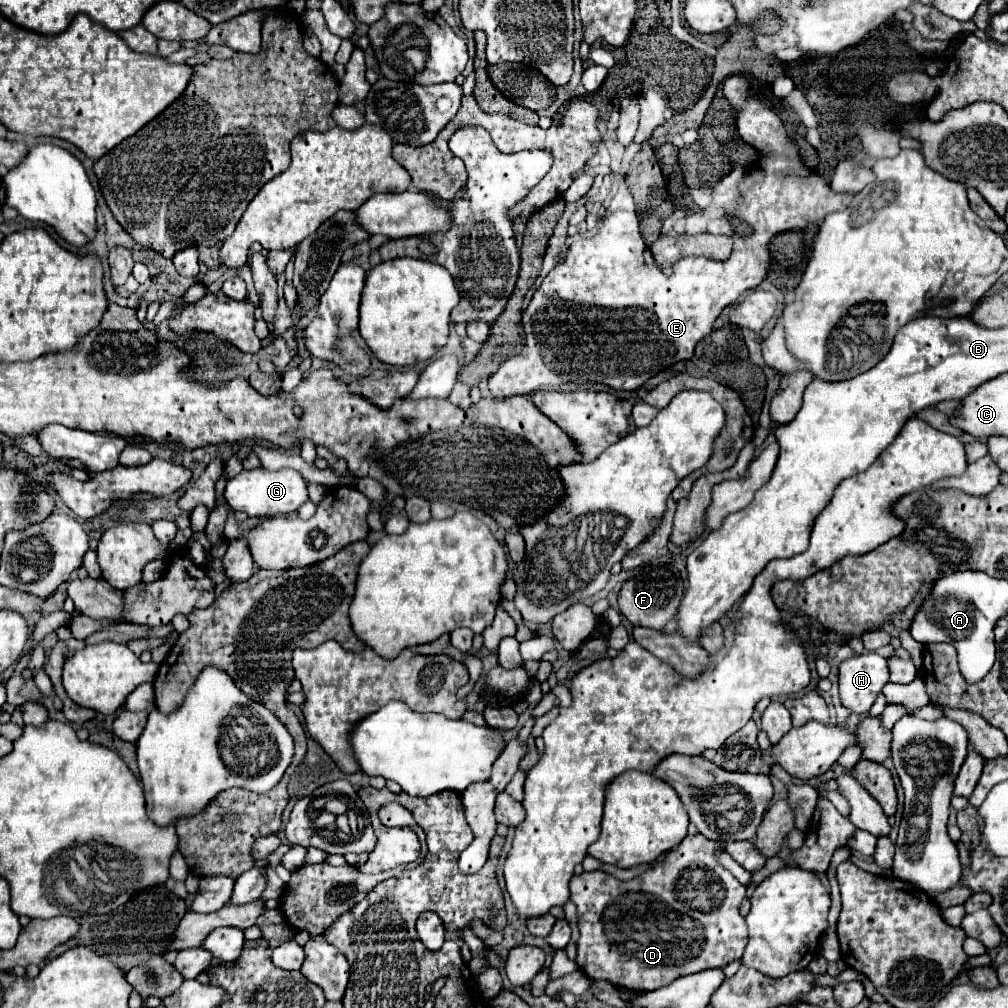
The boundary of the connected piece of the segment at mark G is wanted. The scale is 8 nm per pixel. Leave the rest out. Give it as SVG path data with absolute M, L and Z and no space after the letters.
M264 467L242 471L226 483L224 499L234 511L246 511L250 517L274 517L274 515L288 515L296 513L300 505L308 501L306 479L296 469L278 469L268 471Z

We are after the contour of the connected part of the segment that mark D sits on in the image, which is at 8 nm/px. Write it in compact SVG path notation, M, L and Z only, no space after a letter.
M696 833L686 835L682 843L664 857L664 861L658 861L654 867L630 881L620 881L602 871L574 875L570 881L570 899L578 907L580 939L576 963L580 971L588 979L604 979L618 989L646 993L664 987L682 975L726 967L728 963L738 961L748 943L746 921L738 913L746 887L718 863L714 849L724 849L724 843Z

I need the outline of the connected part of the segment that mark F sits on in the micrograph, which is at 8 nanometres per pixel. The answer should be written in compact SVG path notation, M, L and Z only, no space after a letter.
M646 563L638 567L628 581L624 581L618 593L618 605L622 615L626 615L626 619L632 625L642 625L660 631L676 615L682 595L684 595L682 577L676 567L672 567L670 563Z

